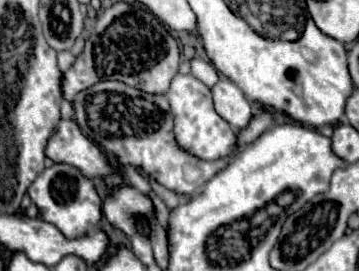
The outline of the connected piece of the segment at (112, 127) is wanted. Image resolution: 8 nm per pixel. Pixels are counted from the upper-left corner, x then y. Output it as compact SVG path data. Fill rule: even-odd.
M100 81L94 87L80 91L72 101L72 105L76 111L76 123L80 125L82 133L88 139L100 145L106 153L110 153L122 165L142 165L146 173L156 177L164 187L168 187L174 193L194 195L202 191L202 187L228 163L228 159L204 161L204 159L198 159L196 155L190 155L188 151L182 151L182 147L178 147L178 141L174 139L174 115L170 115L170 103L166 95L150 95L118 81Z

